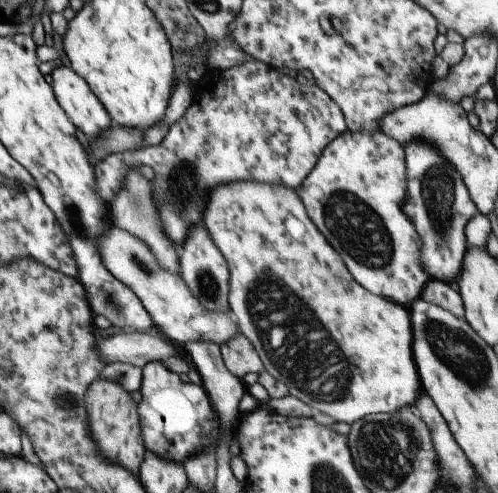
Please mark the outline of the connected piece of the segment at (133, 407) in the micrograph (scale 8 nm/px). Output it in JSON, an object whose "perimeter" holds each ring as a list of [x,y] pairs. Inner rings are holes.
{"perimeter":[[[98,377],[86,391],[85,405],[91,437],[99,448],[99,453],[105,459],[127,468],[129,473],[138,475],[147,450],[143,441],[138,404],[134,402],[130,393],[117,382]]]}

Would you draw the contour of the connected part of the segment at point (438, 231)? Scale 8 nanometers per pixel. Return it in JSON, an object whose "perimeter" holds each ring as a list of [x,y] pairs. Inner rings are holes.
{"perimeter":[[[413,140],[405,145],[407,170],[407,199],[404,212],[413,222],[422,241],[421,261],[432,279],[445,283],[456,280],[469,248],[466,242],[466,223],[479,212],[461,174],[433,144]]]}

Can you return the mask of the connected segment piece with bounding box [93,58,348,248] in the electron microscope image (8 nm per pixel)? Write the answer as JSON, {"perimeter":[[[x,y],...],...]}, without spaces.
{"perimeter":[[[247,59],[245,63],[240,66],[235,66],[226,70],[215,70],[212,71],[203,81],[198,83],[198,88],[194,92],[194,101],[187,108],[185,114],[169,129],[162,142],[158,145],[147,145],[142,149],[131,152],[114,153],[109,157],[106,157],[103,161],[100,161],[97,166],[94,166],[94,186],[97,186],[97,193],[105,200],[106,203],[113,201],[114,195],[117,190],[121,187],[122,181],[124,180],[125,174],[130,167],[148,165],[154,169],[156,173],[155,178],[152,180],[151,185],[153,188],[152,195],[154,195],[154,202],[156,203],[158,214],[163,226],[166,231],[167,237],[177,246],[181,248],[189,230],[194,225],[202,224],[202,216],[204,204],[208,201],[207,196],[209,190],[213,189],[218,185],[226,185],[232,181],[258,181],[263,183],[270,183],[272,185],[284,185],[295,189],[298,185],[302,184],[308,173],[314,168],[314,165],[318,162],[321,157],[322,151],[332,142],[336,137],[339,137],[342,133],[348,130],[340,107],[326,92],[321,88],[314,85],[302,85],[288,76],[285,76],[277,68],[270,66],[269,64],[263,63],[262,61]]]}

